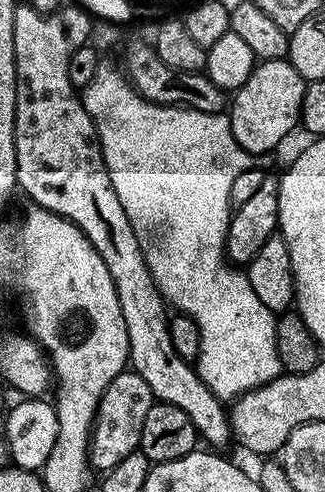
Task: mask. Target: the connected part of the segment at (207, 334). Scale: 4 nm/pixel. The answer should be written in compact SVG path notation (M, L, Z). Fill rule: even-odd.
M108 65L98 67L95 77L80 92L80 97L82 105L87 109L87 113L97 130L97 139L101 143L101 152L105 158L105 168L109 171L111 185L115 189L123 209L128 213L130 219L134 221L142 219L157 234L157 248L153 252L150 250L147 255L149 269L153 273L153 280L157 282L157 288L160 289L162 295L165 296L172 306L173 303L177 306L176 310L180 314L191 316L199 329L201 352L199 352L195 360L197 374L209 386L211 393L215 393L218 399L222 401L232 401L239 395L243 395L248 391L254 391L257 387L262 387L264 383L270 383L272 379L277 378L283 371L283 355L282 352L281 355L277 352L277 323L273 320L276 319L274 312L269 311L267 305L263 305L263 301L259 301L259 297L255 297L255 289L251 289L251 281L248 274L230 263L225 254L225 238L229 232L229 221L231 218L231 204L229 202L231 185L235 181L235 177L239 177L239 173L243 173L248 167L254 166L255 163L254 156L245 151L239 145L239 141L235 141L233 130L229 124L228 114L212 115L211 113L196 111L190 107L159 103L153 99L144 99L141 96L141 92L127 78L124 70L116 71L115 68L108 67Z

